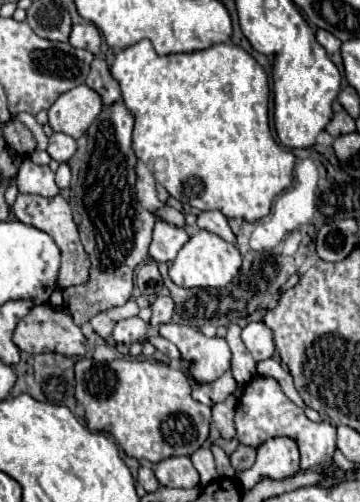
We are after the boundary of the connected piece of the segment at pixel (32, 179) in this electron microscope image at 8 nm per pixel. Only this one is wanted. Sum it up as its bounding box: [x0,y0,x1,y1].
[16,158,60,198]

